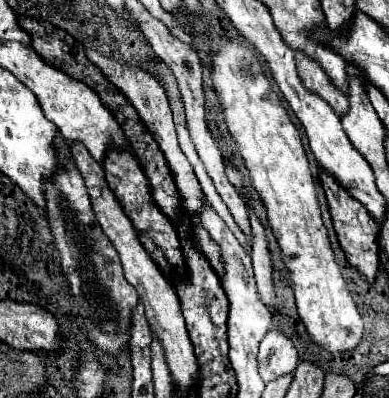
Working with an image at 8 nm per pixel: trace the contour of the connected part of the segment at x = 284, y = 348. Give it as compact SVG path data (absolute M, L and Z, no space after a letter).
M271 328L259 344L257 360L259 360L261 378L265 382L271 382L295 370L297 350L293 342L279 328Z

